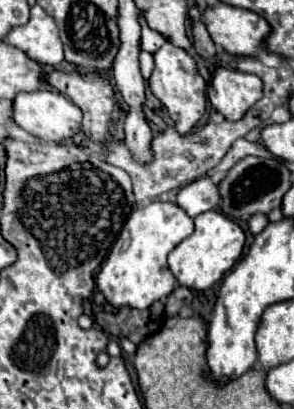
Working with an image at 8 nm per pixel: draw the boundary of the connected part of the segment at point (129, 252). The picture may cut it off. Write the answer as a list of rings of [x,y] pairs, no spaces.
[[[152,202],[146,208],[136,208],[132,212],[132,216],[128,218],[128,222],[124,224],[124,228],[122,228],[118,240],[114,242],[114,246],[112,246],[106,262],[102,264],[100,272],[96,274],[96,288],[104,294],[106,302],[112,304],[114,308],[130,306],[130,308],[144,310],[144,308],[150,308],[158,300],[166,300],[168,294],[176,288],[176,278],[168,270],[166,256],[184,238],[188,238],[192,232],[194,232],[194,220],[178,204],[172,204],[172,202]]]

